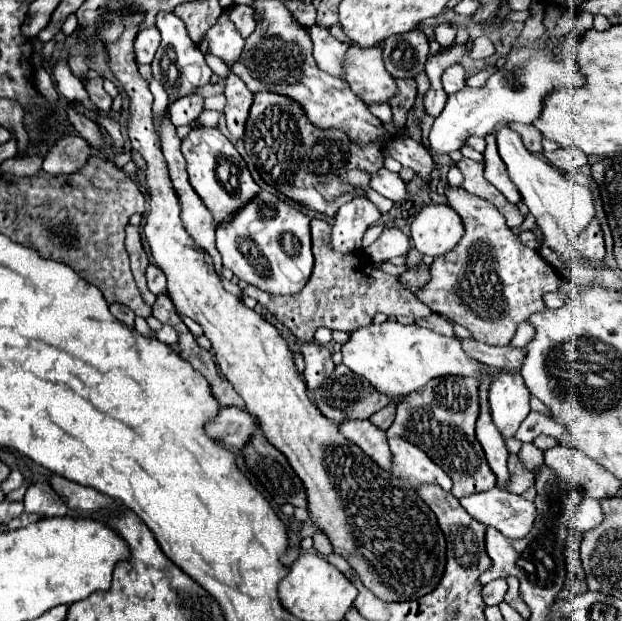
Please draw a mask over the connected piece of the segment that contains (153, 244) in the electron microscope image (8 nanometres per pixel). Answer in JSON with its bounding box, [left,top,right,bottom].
[106,17,446,601]

